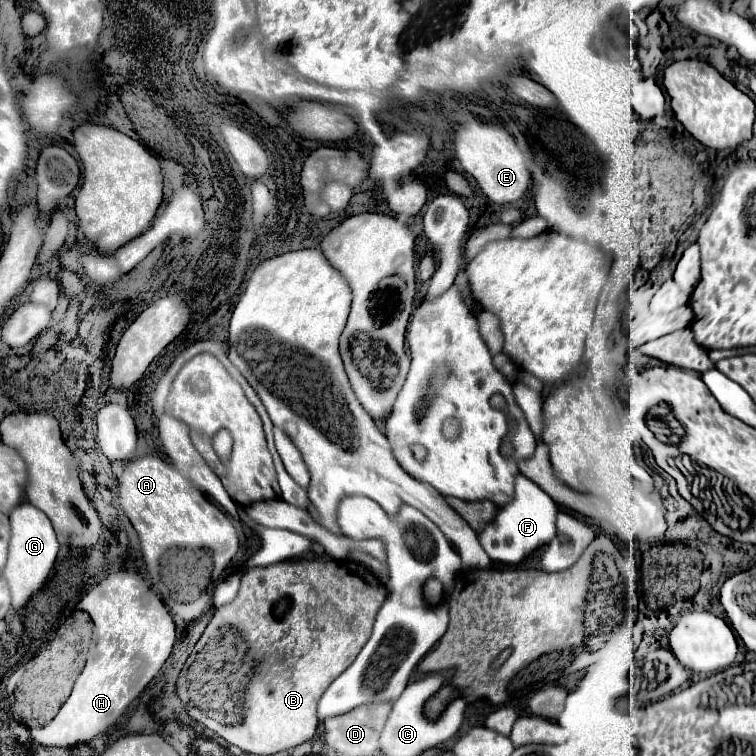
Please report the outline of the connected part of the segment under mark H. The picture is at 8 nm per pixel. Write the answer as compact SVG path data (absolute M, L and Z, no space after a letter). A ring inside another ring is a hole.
M126 569L110 573L104 581L88 591L76 609L86 611L96 627L96 649L78 675L68 701L58 715L44 727L30 729L34 741L44 747L72 747L92 741L118 721L124 709L156 677L170 657L176 627L170 611L160 597L148 587L140 573Z

